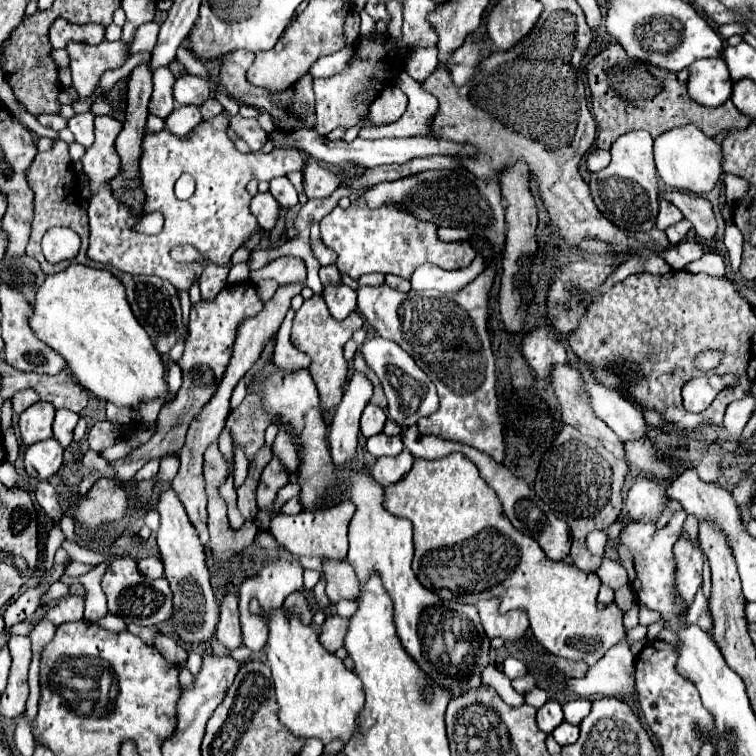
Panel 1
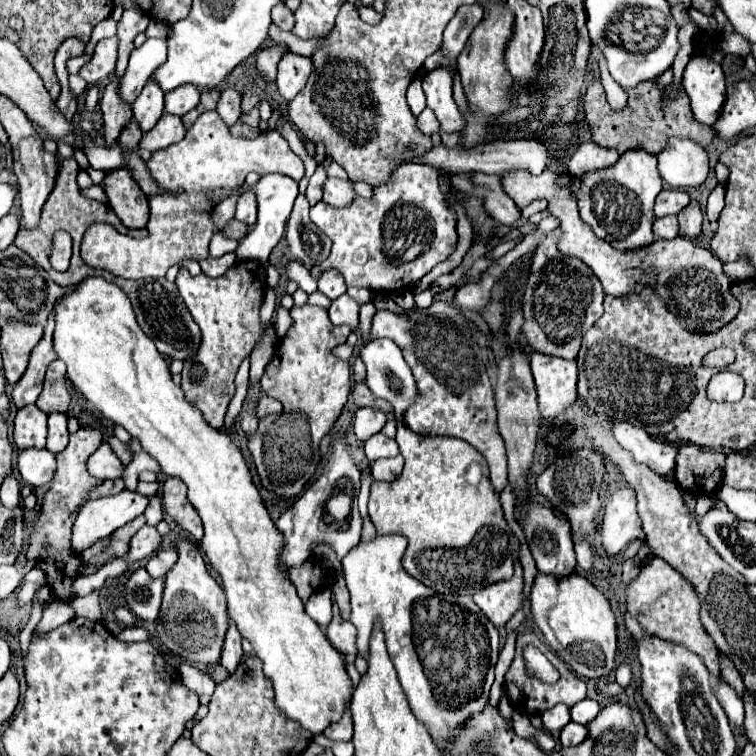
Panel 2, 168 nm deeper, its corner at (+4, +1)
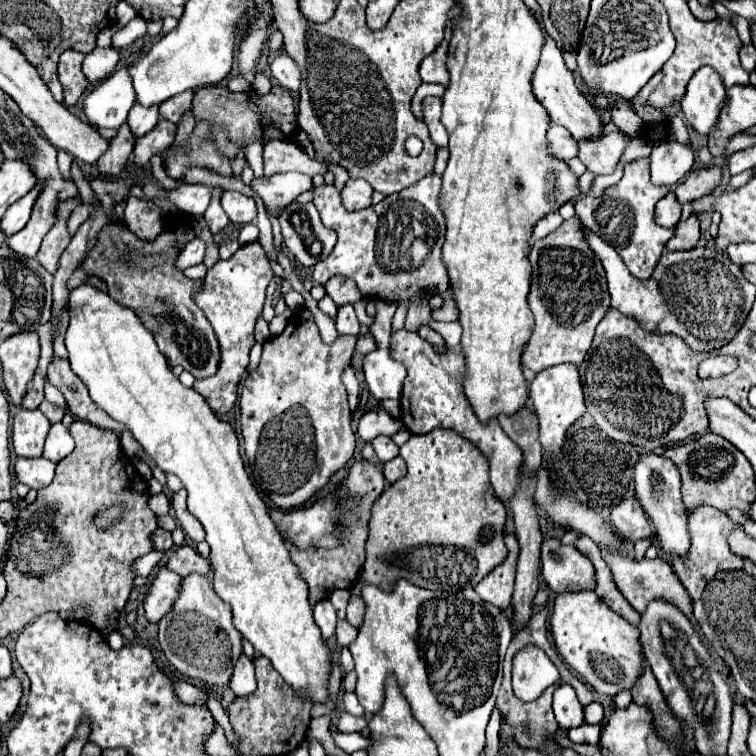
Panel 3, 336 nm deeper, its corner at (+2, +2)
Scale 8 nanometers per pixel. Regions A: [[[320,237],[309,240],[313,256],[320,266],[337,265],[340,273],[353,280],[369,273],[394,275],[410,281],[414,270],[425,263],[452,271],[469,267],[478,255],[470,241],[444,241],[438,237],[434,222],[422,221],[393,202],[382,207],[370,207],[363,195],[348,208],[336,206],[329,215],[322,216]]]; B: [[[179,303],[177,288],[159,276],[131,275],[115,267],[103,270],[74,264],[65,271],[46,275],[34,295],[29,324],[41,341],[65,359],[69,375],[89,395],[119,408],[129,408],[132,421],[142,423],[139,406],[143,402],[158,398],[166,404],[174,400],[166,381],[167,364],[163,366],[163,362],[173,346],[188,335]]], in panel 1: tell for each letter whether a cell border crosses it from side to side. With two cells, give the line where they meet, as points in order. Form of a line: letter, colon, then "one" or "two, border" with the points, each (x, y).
A: two, border (320, 237), (336, 254), (336, 264)
B: two, border (109, 269), (124, 286), (125, 296), (132, 314), (152, 341), (153, 347), (164, 358)

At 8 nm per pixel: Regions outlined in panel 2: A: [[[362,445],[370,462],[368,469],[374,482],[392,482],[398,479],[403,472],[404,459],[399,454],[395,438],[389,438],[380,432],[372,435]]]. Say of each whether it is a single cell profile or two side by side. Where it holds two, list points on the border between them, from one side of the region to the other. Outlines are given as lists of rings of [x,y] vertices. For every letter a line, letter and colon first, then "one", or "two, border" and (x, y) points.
A: two, border (398, 454), (391, 457), (377, 458), (370, 462)

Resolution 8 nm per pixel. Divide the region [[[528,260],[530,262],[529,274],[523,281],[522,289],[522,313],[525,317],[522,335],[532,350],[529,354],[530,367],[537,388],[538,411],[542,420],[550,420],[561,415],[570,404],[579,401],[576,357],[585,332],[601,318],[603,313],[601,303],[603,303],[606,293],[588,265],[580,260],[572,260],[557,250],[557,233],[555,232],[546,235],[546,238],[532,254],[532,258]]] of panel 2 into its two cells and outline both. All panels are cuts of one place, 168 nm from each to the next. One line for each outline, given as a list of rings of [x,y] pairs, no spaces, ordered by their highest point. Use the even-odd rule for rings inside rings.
[[[555,232],[546,235],[546,238],[532,254],[532,258],[528,260],[530,262],[529,274],[523,281],[522,289],[522,313],[525,317],[522,335],[532,351],[539,351],[545,355],[562,359],[576,360],[585,332],[601,318],[603,313],[601,303],[603,303],[606,293],[601,287],[602,284],[597,281],[596,275],[588,265],[580,260],[572,260],[557,250],[557,233]]]
[[[532,351],[529,356],[541,418],[556,418],[570,404],[579,401],[576,360],[549,356],[539,351]]]

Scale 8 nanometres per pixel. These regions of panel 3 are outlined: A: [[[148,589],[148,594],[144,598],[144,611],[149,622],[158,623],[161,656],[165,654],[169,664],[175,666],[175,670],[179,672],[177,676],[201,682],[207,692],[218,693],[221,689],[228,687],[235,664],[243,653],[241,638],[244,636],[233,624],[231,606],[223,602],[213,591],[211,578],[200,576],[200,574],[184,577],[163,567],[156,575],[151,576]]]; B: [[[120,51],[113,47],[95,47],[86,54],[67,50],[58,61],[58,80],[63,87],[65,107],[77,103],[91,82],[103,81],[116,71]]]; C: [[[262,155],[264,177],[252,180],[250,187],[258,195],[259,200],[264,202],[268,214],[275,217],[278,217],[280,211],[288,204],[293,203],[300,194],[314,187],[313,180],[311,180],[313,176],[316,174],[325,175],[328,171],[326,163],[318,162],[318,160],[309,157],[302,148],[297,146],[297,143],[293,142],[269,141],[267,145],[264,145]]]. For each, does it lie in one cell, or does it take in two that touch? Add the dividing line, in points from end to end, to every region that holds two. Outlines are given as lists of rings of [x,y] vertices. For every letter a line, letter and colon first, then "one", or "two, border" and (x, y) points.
A: two, border (184, 577), (180, 592), (170, 612), (157, 622)
B: two, border (85, 54), (81, 62), (81, 70), (89, 82)
C: two, border (264, 177), (292, 170), (301, 171), (311, 177)

